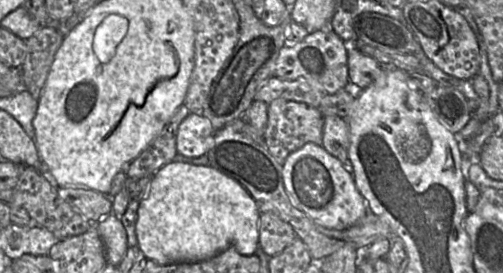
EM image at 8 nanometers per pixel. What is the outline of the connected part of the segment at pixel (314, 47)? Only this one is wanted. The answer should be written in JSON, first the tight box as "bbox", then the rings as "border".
{"bbox":[273,28,349,94],"border":[[[323,28],[307,36],[293,46],[284,45],[277,56],[273,76],[285,80],[303,78],[324,94],[335,94],[349,82],[347,65],[348,44],[331,28]]]}

